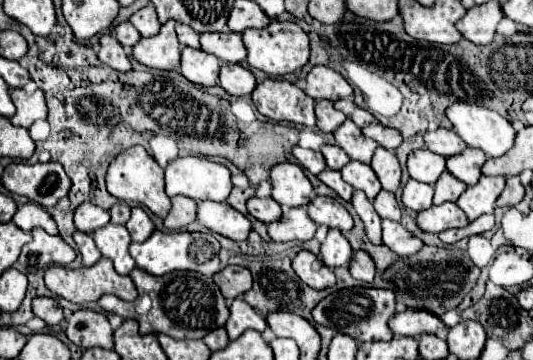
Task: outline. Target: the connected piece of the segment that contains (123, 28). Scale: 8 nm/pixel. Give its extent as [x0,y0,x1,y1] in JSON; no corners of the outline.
[114,21,140,47]

